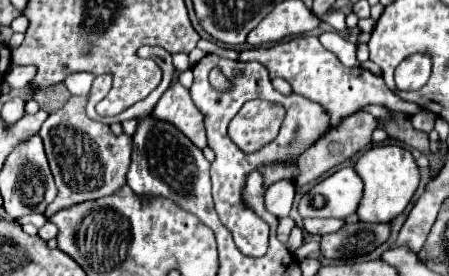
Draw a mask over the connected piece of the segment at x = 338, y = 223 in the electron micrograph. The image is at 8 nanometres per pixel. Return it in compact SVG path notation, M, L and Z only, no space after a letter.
M304 219L302 229L310 235L328 235L344 225L342 219Z

